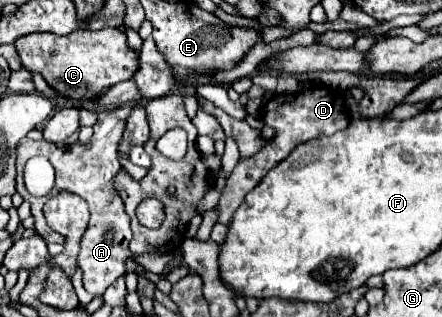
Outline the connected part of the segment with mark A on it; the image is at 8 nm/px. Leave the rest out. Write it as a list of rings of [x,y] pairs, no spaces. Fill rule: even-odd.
[[[124,105],[124,107],[118,107],[118,109],[112,109],[112,111],[100,111],[98,113],[98,121],[94,125],[94,135],[88,143],[80,143],[80,141],[74,141],[68,145],[68,149],[62,145],[50,145],[46,141],[28,141],[28,139],[22,139],[18,143],[18,159],[16,159],[16,165],[18,165],[18,177],[16,177],[16,191],[24,197],[24,201],[28,201],[32,205],[32,217],[36,221],[36,233],[40,237],[44,237],[48,243],[62,243],[64,239],[60,239],[58,233],[54,233],[52,229],[48,229],[46,225],[46,219],[44,219],[44,213],[42,213],[42,207],[44,203],[60,193],[60,191],[70,191],[70,193],[76,193],[80,195],[88,207],[90,207],[90,223],[88,223],[88,229],[84,231],[82,239],[80,239],[80,253],[78,253],[78,265],[84,273],[84,289],[90,293],[90,295],[104,295],[104,291],[118,279],[126,273],[126,267],[124,263],[128,259],[132,259],[134,255],[130,253],[128,249],[128,243],[132,239],[132,229],[130,229],[130,219],[124,211],[124,203],[120,199],[120,195],[114,191],[114,177],[116,173],[120,171],[120,163],[118,163],[118,157],[116,157],[116,149],[118,147],[118,139],[122,137],[122,131],[124,131],[124,123],[126,123],[126,115],[130,113],[130,105]],[[34,155],[44,155],[48,157],[48,161],[54,165],[56,169],[56,185],[52,189],[52,193],[48,197],[32,197],[26,187],[24,187],[24,179],[22,179],[22,171],[24,171],[24,165],[30,157]]]

